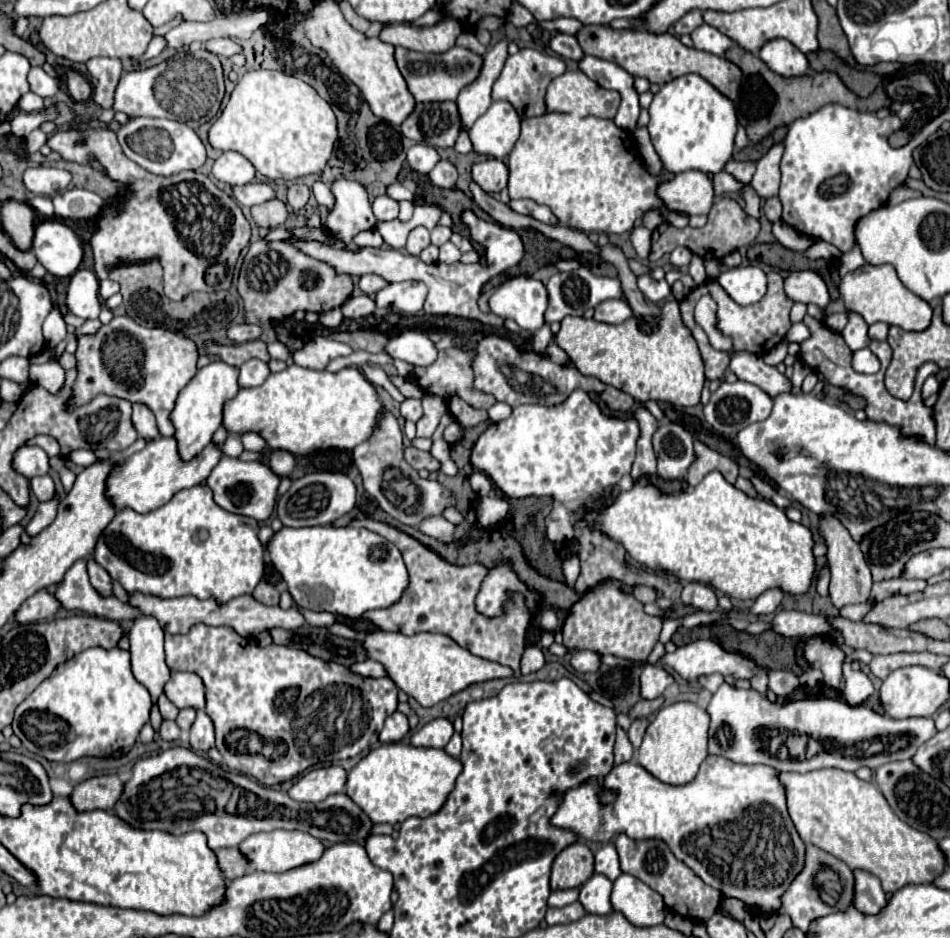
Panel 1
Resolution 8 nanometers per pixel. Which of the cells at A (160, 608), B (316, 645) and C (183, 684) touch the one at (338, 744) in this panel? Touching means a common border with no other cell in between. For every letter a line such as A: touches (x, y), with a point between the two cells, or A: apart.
A: touches (213, 625)
B: touches (310, 654)
C: touches (202, 682)

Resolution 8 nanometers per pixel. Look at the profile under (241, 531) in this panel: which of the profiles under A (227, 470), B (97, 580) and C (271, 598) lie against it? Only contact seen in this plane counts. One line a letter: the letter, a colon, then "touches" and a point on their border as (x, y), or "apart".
A: touches (228, 510)
B: touches (102, 567)
C: touches (256, 586)

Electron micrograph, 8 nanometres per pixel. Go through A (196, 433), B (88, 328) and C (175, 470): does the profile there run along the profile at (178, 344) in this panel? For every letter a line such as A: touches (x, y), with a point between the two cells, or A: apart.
A: touches (176, 401)
B: touches (90, 334)
C: touches (167, 437)

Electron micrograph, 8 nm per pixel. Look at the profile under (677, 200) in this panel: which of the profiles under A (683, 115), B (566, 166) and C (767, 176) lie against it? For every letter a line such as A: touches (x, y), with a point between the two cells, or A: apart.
A: touches (694, 169)
B: touches (656, 193)
C: apart

